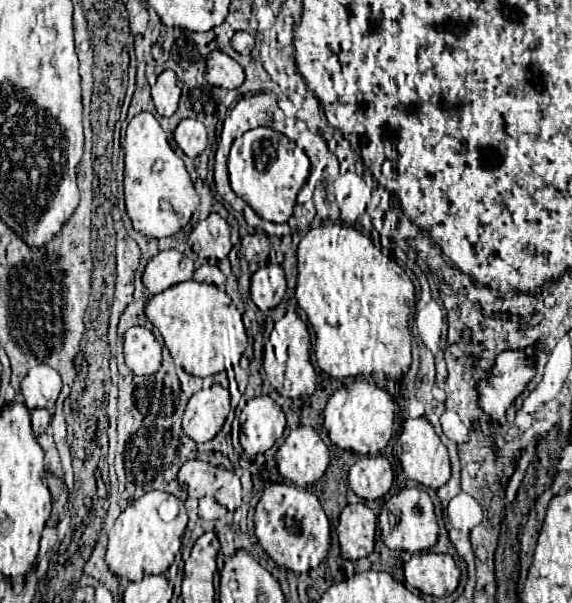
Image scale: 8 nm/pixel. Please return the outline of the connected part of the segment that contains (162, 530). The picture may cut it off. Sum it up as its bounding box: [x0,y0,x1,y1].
[106,491,188,581]

